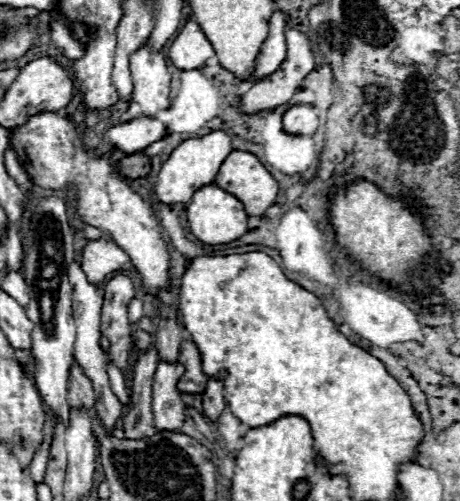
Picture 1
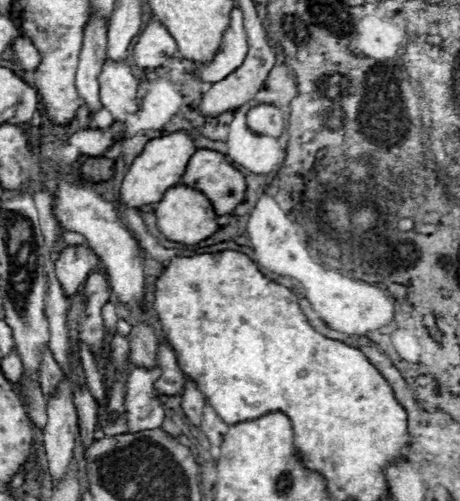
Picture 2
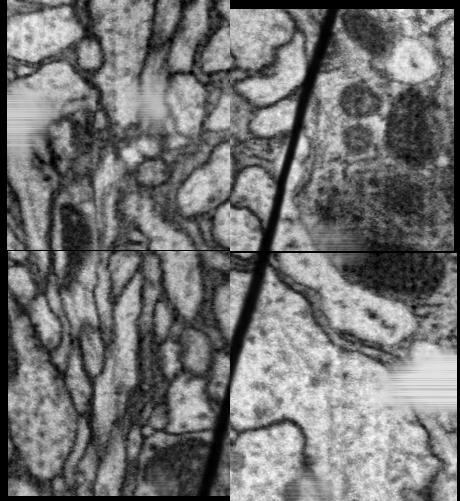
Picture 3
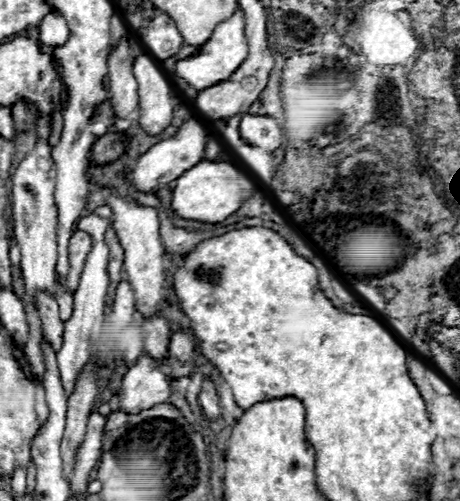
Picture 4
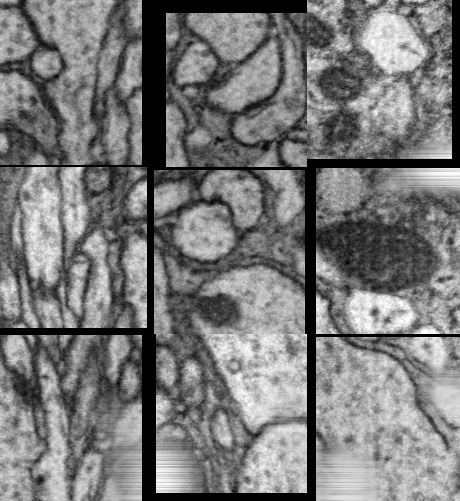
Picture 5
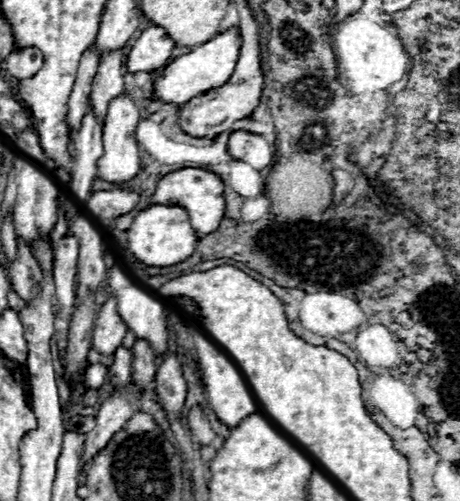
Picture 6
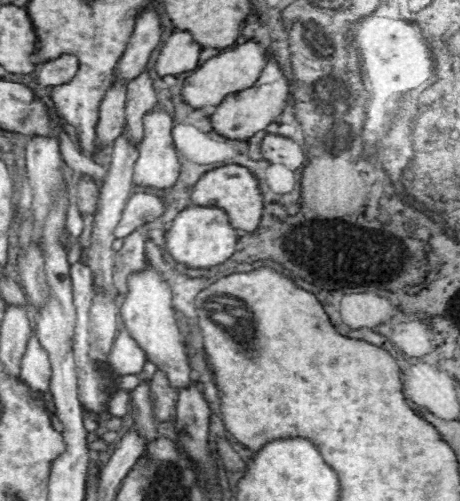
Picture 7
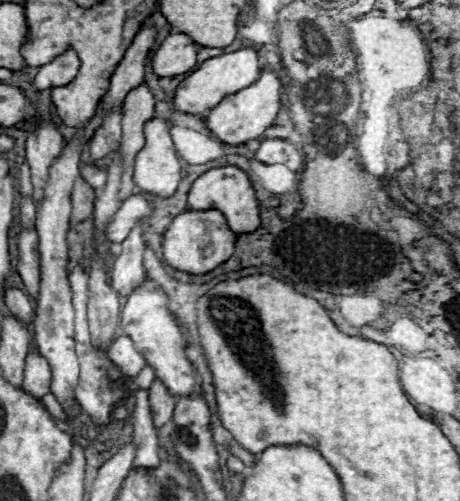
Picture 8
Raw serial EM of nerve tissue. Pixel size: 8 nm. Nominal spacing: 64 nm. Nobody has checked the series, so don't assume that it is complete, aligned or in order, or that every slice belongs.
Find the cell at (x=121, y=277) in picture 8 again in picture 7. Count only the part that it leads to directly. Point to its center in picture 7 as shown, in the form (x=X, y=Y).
(x=131, y=260)

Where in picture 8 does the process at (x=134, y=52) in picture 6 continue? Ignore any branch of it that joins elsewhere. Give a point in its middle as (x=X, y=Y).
(x=177, y=55)

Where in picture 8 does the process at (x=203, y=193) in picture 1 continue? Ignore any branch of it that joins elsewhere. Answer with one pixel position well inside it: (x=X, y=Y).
(x=198, y=241)

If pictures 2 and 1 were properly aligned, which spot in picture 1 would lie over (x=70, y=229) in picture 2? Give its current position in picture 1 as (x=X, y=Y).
(x=98, y=228)

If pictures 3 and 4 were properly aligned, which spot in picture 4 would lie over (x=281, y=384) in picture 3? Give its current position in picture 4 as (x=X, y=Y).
(x=285, y=355)

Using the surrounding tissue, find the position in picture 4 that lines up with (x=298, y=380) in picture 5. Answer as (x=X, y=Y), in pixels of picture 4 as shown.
(x=289, y=358)

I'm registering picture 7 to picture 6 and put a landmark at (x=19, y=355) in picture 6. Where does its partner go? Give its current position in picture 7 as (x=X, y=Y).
(x=42, y=379)

